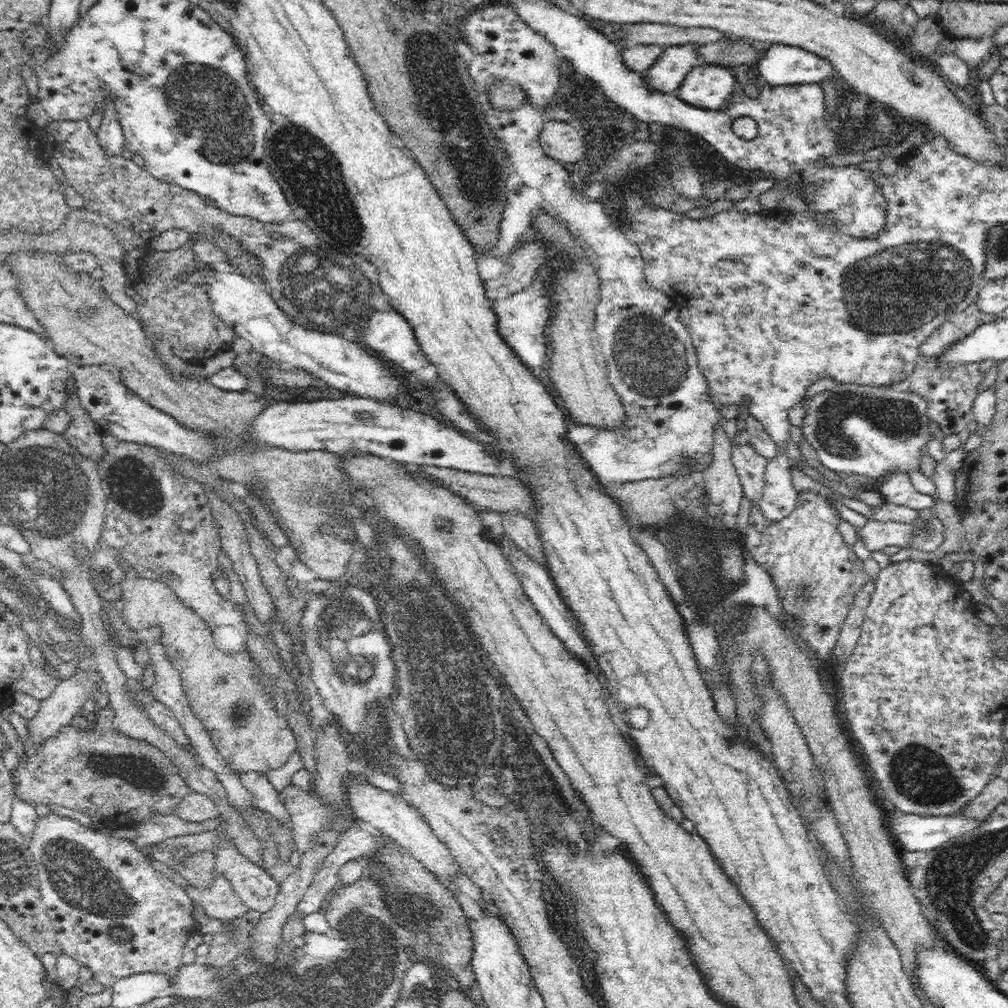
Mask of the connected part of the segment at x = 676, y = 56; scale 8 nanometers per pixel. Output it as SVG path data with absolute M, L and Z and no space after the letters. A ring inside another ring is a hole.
M668 45L645 74L649 90L675 93L699 59L698 45Z

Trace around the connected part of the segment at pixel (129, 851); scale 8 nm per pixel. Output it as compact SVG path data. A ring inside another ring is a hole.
M47 814L38 818L32 837L28 848L32 851L32 857L36 861L40 896L46 905L47 915L52 921L52 926L56 929L58 945L60 945L62 952L76 959L80 963L80 966L88 966L93 972L94 980L106 988L112 987L118 979L140 973L157 972L158 974L174 974L181 965L182 952L186 946L186 942L188 942L191 936L197 933L194 920L192 919L192 900L180 884L177 885L158 870L155 870L150 865L151 857L145 856L144 853L139 851L139 848L134 846L134 842L104 835L95 828L92 828L92 826L84 827L75 819L69 817Z

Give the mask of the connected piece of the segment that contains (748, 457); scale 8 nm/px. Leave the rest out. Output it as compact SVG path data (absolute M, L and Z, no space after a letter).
M733 443L731 457L742 481L743 495L750 502L759 501L765 485L766 457L756 453L750 444L735 443Z

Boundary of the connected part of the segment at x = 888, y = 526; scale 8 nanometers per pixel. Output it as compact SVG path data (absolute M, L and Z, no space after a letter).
M867 519L857 535L860 535L868 551L872 553L882 551L886 546L910 549L910 540L912 540L910 532L912 532L912 523Z

